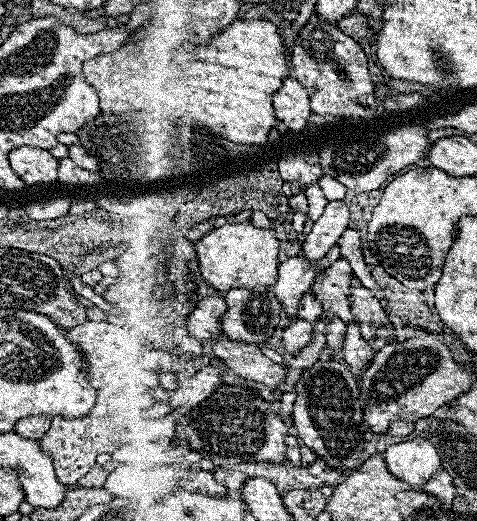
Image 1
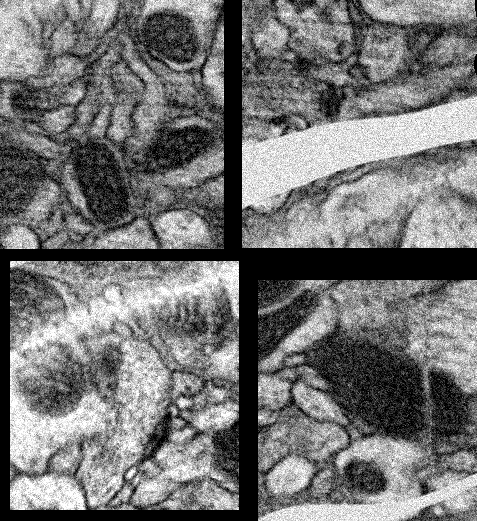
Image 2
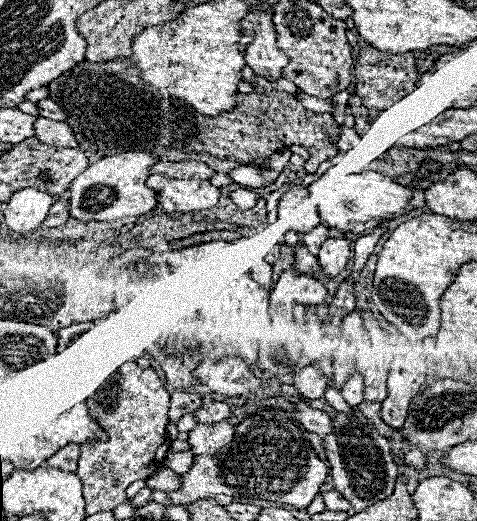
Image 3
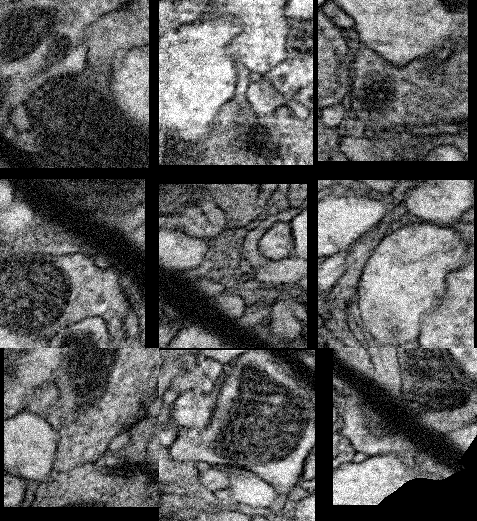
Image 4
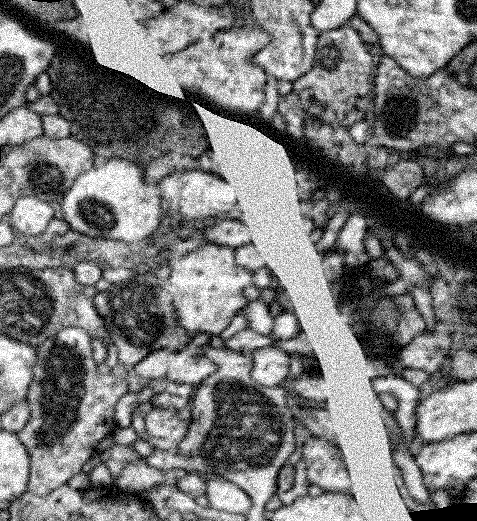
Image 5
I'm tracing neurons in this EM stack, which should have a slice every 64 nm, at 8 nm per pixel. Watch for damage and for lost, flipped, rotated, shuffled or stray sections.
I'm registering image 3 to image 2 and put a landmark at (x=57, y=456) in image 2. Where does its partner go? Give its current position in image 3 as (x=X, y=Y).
(x=56, y=458)

